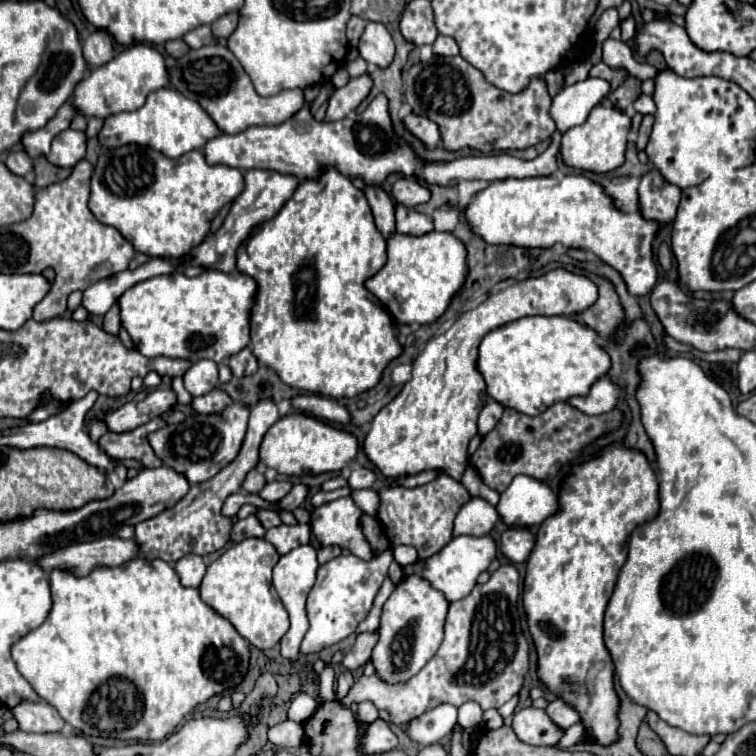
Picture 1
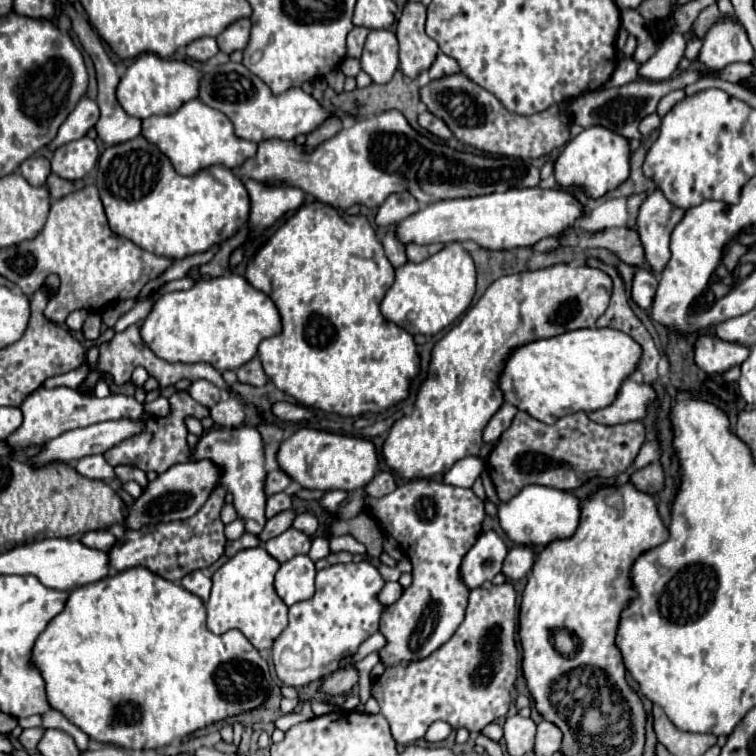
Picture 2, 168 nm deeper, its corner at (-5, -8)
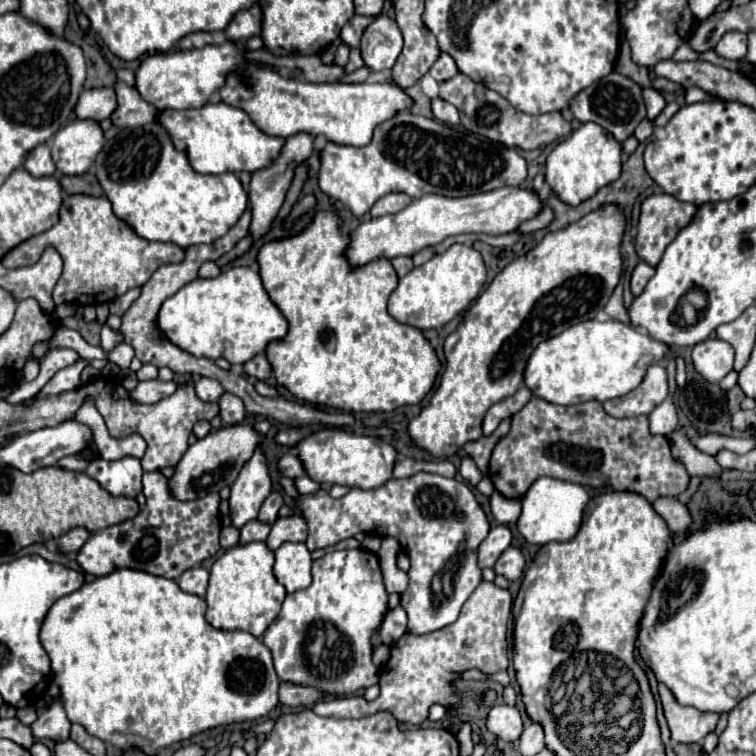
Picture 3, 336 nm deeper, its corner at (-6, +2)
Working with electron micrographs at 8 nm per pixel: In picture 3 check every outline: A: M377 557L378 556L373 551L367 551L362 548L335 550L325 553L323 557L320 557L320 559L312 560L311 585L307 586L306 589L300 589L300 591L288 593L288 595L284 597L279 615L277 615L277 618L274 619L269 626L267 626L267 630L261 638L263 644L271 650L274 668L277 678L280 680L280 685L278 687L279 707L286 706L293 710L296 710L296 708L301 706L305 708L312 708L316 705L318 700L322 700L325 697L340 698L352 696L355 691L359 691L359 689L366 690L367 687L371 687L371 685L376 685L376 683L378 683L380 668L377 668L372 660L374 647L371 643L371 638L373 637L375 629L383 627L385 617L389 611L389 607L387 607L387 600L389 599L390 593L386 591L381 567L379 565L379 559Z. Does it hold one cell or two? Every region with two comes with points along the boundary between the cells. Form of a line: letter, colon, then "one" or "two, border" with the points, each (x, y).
A: two, border (280, 682), (285, 681), (301, 686), (311, 686), (325, 696)

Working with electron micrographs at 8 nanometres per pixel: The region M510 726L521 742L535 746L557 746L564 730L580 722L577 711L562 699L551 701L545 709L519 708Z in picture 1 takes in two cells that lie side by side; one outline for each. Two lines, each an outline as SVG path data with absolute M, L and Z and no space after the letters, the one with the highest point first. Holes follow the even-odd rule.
M559 698L551 701L547 707L545 707L544 711L547 713L549 719L551 719L553 723L556 723L557 727L562 730L569 729L569 727L575 725L575 723L580 722L580 716L577 714L577 711L569 707L565 701Z
M519 708L512 716L510 726L521 742L535 746L557 746L564 730L549 719L544 709Z

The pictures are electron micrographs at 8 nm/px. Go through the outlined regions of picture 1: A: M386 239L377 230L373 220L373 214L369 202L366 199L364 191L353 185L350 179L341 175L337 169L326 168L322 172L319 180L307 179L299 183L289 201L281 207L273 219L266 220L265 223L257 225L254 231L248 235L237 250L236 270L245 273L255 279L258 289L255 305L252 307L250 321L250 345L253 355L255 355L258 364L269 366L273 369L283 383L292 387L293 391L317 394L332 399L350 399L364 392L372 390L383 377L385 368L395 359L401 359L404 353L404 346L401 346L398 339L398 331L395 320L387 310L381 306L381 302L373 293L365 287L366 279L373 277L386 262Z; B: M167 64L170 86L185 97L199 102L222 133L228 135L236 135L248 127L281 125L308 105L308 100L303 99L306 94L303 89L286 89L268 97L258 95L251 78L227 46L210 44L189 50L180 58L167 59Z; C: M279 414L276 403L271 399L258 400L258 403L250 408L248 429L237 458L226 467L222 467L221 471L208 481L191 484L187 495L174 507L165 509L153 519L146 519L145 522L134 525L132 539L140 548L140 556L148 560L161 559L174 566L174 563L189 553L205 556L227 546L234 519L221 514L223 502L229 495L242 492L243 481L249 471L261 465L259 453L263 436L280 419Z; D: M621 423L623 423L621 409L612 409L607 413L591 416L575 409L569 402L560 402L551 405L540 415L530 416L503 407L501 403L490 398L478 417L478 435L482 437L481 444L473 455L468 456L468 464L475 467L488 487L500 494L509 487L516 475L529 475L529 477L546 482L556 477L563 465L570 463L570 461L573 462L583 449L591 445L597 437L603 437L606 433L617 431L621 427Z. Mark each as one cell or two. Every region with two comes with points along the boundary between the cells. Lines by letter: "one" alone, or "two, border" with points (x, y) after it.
A: one
B: one
C: one
D: two, border (505, 407), (496, 424), (482, 437)

